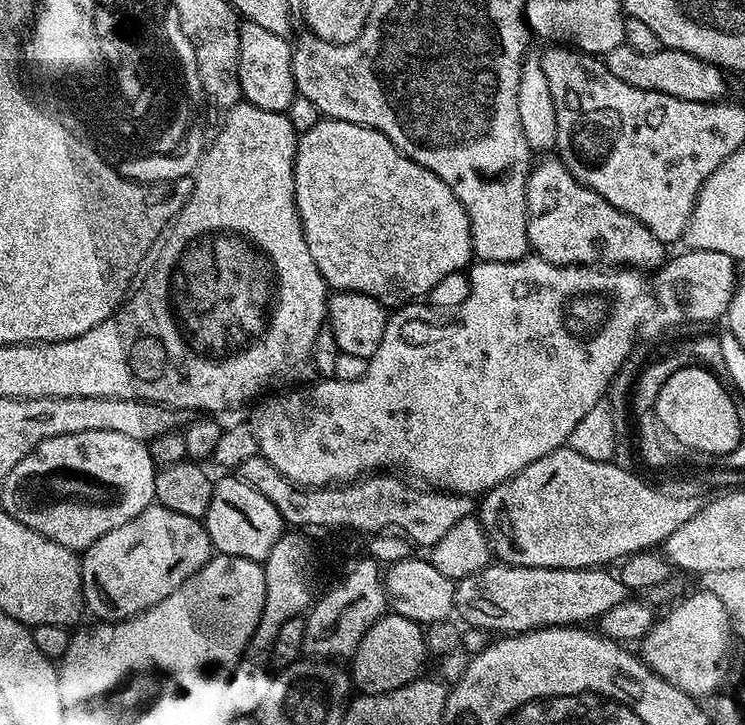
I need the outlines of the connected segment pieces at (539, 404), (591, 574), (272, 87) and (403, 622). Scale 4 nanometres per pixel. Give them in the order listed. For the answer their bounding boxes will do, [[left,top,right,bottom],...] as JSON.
[[250,254,654,498],[455,562,629,634],[238,20,298,113],[350,614,429,696]]

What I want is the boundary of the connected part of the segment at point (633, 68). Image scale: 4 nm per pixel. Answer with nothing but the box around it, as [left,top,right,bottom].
[603,44,728,102]

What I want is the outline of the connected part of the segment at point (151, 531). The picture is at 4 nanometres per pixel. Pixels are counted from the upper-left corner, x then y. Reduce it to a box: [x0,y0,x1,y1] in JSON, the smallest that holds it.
[80,506,213,622]

